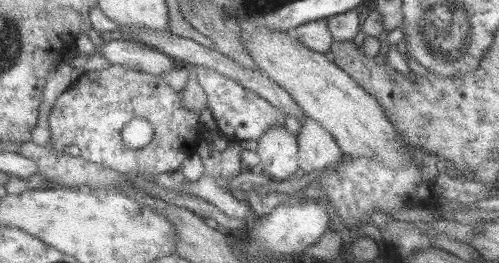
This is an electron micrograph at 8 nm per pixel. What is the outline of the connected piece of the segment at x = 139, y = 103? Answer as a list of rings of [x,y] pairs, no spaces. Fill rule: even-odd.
[[[112,65],[102,71],[79,72],[75,82],[65,91],[50,114],[50,130],[52,149],[63,153],[65,147],[77,146],[80,154],[89,161],[113,169],[131,178],[152,181],[153,175],[164,175],[180,171],[183,162],[197,153],[195,147],[200,144],[201,133],[204,132],[203,123],[199,121],[197,113],[193,113],[183,106],[182,92],[175,91],[163,76],[139,72],[123,65]],[[133,119],[147,119],[154,125],[155,137],[149,145],[141,149],[128,147],[123,141],[122,131],[125,125]]]

